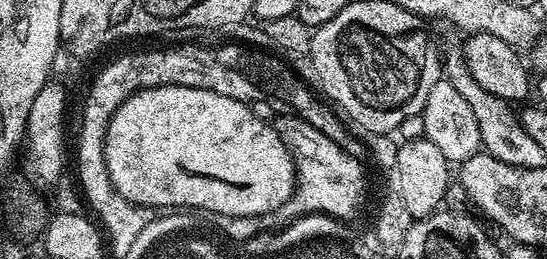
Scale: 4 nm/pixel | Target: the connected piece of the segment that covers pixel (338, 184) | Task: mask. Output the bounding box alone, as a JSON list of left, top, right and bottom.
[216,114,367,236]

